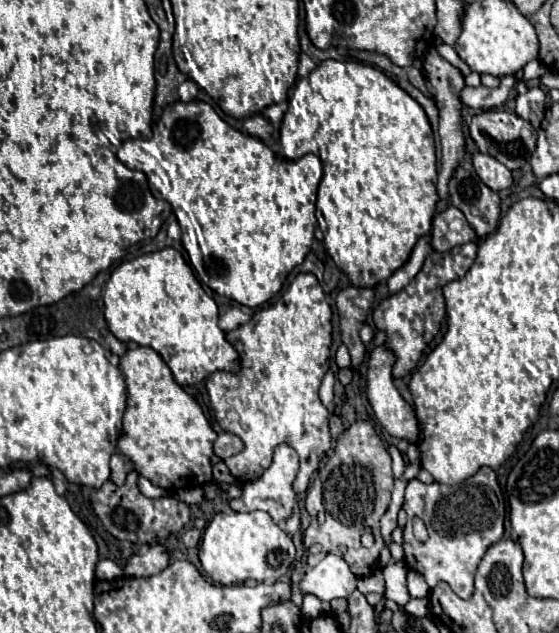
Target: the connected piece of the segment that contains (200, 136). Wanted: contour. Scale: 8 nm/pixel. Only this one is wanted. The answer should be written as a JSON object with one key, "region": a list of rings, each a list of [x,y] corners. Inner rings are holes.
{"region":[[[176,101],[176,103],[168,105],[164,109],[158,125],[154,127],[154,137],[150,137],[150,139],[126,139],[124,145],[118,151],[118,159],[124,161],[126,167],[142,171],[148,177],[151,193],[156,198],[166,199],[170,203],[174,215],[176,215],[180,227],[182,227],[182,245],[188,251],[190,263],[192,263],[198,279],[204,285],[208,285],[212,291],[216,291],[218,295],[230,297],[230,299],[246,305],[246,307],[258,307],[258,305],[266,303],[270,297],[274,297],[282,289],[288,273],[296,265],[300,265],[304,261],[306,253],[312,247],[314,231],[316,231],[316,215],[314,215],[314,211],[316,211],[314,209],[314,205],[316,205],[316,191],[318,191],[318,183],[322,179],[322,161],[320,161],[320,157],[316,157],[312,153],[308,153],[308,155],[304,155],[300,159],[294,159],[294,161],[286,159],[286,157],[278,157],[259,138],[236,131],[226,121],[222,121],[218,117],[218,113],[208,103],[204,103],[204,101],[190,101],[190,103]]]}

